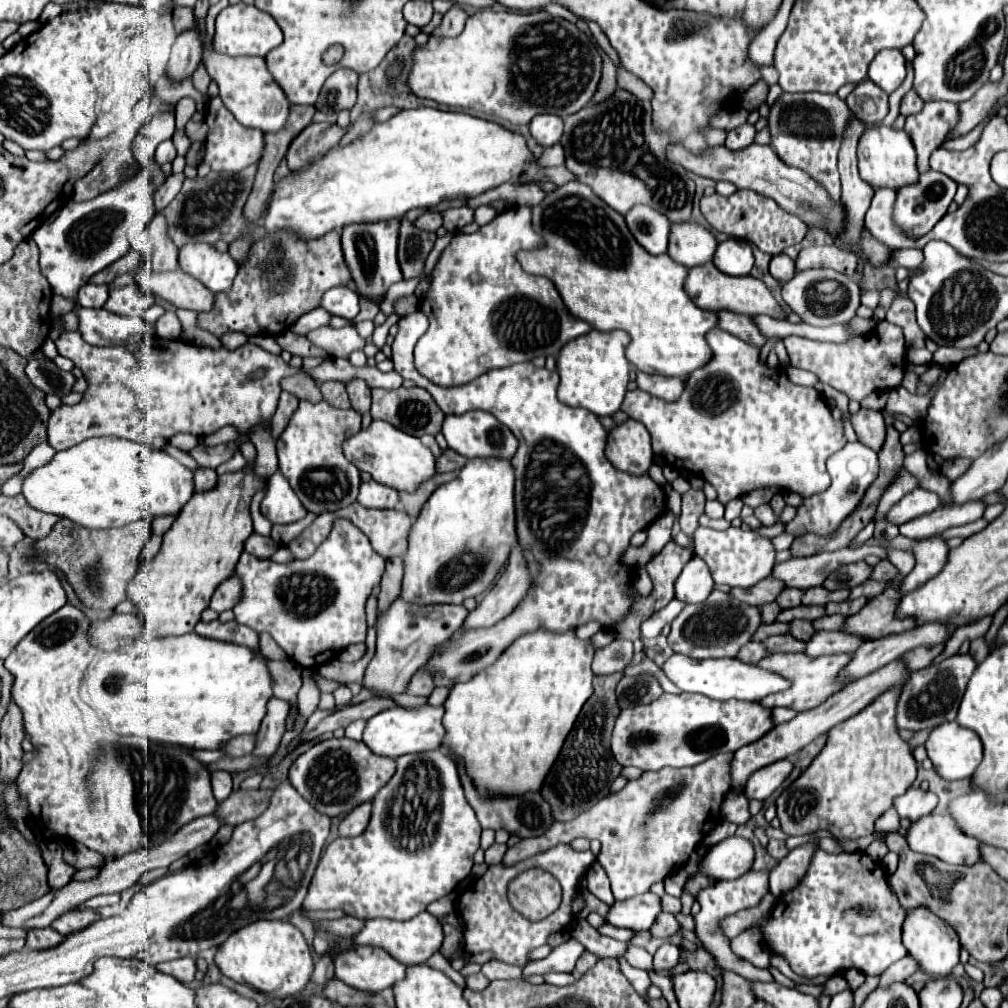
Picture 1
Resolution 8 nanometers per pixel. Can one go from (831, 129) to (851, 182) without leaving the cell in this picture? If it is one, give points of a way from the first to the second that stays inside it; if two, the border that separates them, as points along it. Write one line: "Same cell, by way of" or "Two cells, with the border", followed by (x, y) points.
Two cells, with the border (840, 200), (841, 178), (838, 170), (838, 152), (841, 148), (842, 138), (846, 126), (848, 126), (853, 117)

